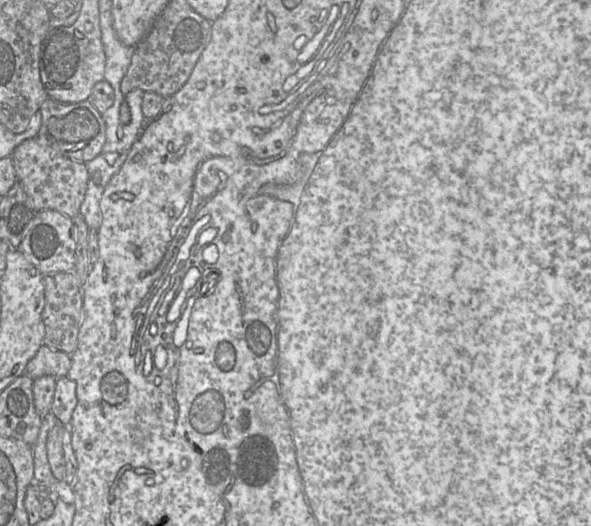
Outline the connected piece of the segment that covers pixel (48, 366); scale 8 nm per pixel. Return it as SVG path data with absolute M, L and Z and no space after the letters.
M42 344L28 362L24 374L32 380L42 376L60 378L67 376L71 367L71 355Z

